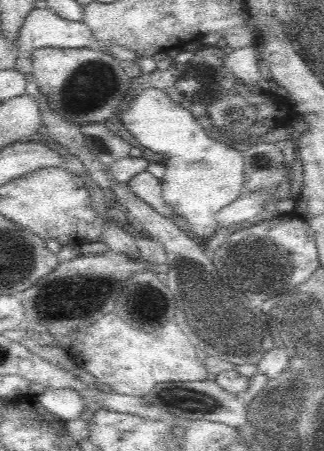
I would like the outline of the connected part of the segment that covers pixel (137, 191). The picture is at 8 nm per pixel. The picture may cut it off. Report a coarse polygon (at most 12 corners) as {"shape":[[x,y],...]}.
{"shape":[[147,169],[128,181],[142,202],[177,219],[166,204],[162,182]]}

